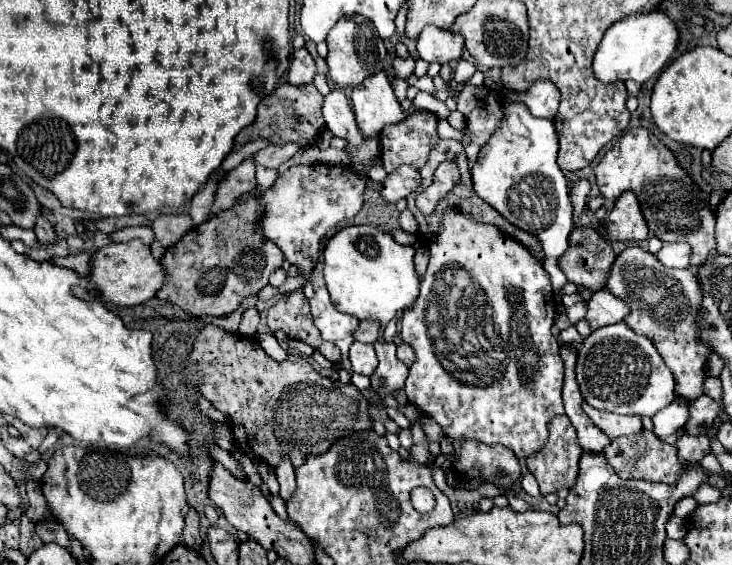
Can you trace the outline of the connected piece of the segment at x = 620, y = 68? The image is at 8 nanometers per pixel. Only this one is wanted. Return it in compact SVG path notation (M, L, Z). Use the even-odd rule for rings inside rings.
M649 12L639 16L627 16L627 20L611 26L593 58L593 74L601 84L611 84L615 80L627 82L635 80L639 84L663 72L669 56L675 52L679 40L679 32L669 16L663 12Z

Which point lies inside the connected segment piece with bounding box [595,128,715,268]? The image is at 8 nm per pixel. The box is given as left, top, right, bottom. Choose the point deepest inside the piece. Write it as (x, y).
(676, 210)

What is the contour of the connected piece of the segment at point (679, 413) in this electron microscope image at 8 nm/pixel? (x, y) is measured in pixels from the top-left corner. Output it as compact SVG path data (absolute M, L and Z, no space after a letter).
M677 398L673 404L663 408L663 412L657 412L653 416L653 434L657 438L679 434L683 430L683 424L687 422L687 416L689 416L689 402Z

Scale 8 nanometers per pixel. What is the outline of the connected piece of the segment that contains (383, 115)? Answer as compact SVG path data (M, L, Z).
M377 72L363 80L361 86L351 92L353 112L363 136L375 136L387 124L397 124L405 118L401 104L397 102L391 82L385 72Z

